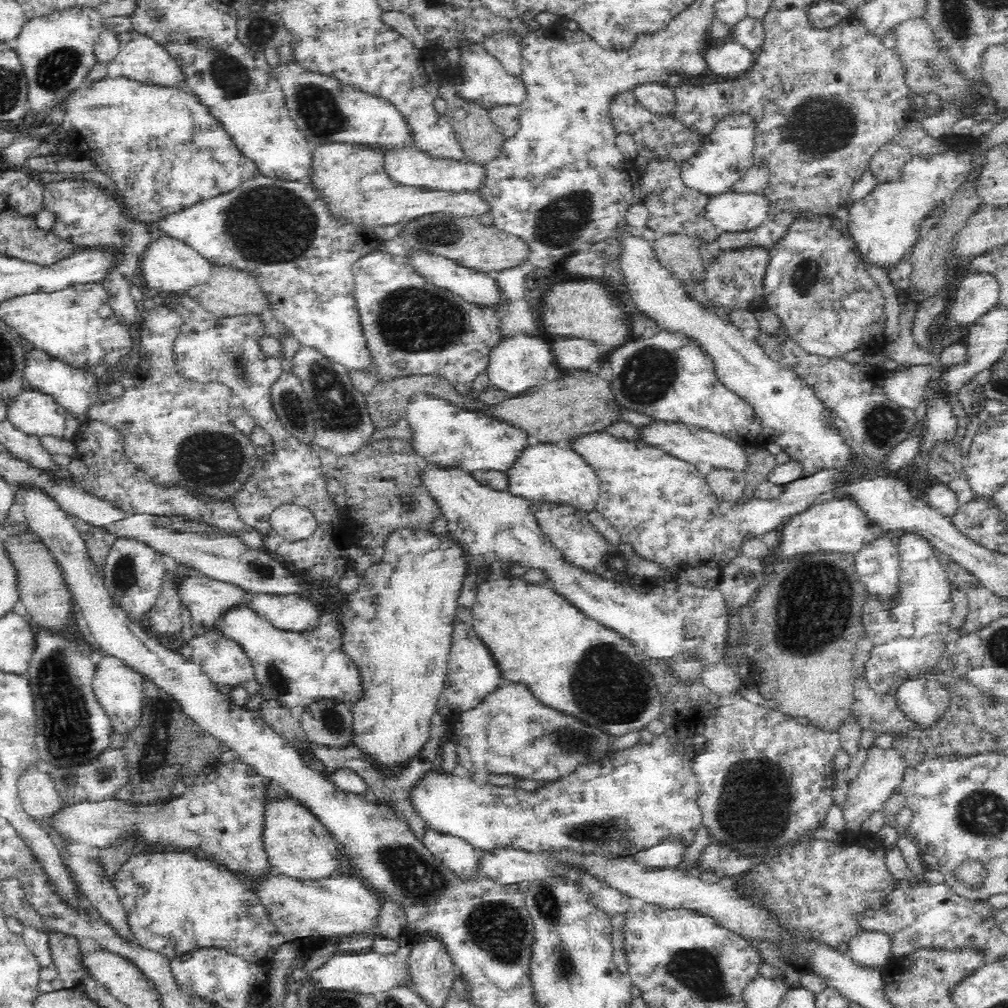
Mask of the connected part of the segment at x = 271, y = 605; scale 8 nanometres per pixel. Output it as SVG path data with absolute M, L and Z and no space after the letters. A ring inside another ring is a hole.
M253 593L248 606L276 628L304 632L317 624L320 609L300 596Z

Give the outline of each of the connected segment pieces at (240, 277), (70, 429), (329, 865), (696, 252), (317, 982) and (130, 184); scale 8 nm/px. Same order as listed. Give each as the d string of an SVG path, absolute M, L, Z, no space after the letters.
M215 267L208 283L189 288L185 293L215 317L226 318L240 313L269 313L266 294L255 277L247 271L231 267Z
M22 390L9 404L7 421L28 436L72 438L79 429L73 416L53 402L49 395L37 390Z
M288 798L288 800L268 803L263 811L264 827L261 830L261 846L272 871L302 880L323 879L338 873L340 848L335 843L332 833L306 807Z
M678 232L658 235L653 241L660 265L679 281L702 276L704 263L698 245L695 237Z
M402 940L400 945L402 952L398 952L394 956L391 954L380 954L373 950L366 953L338 950L322 966L314 968L306 976L309 981L309 986L316 990L362 991L362 993L378 994L378 992L389 989L396 984L403 983L404 981L408 982L405 963L410 946L406 946L404 940Z
M104 77L86 83L72 92L63 105L66 115L60 125L60 133L74 148L84 153L90 164L104 172L114 184L112 194L124 206L125 214L140 223L153 224L166 216L191 208L222 193L230 192L242 182L254 176L257 168L254 160L244 155L224 127L224 123L210 111L210 107L190 90L164 88L119 77Z

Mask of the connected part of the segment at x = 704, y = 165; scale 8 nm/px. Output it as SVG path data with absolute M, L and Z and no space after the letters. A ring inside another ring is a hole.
M737 112L720 119L708 134L703 135L700 148L682 164L682 179L689 187L707 195L732 189L734 183L755 164L756 125L750 113Z

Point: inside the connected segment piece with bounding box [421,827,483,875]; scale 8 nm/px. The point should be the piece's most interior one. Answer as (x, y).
(460, 856)

